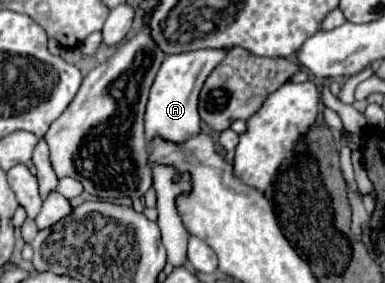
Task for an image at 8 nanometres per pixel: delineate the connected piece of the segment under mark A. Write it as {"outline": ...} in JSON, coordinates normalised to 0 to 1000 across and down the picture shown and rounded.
{"outline":[[[512,173],[465,194],[434,194],[397,286],[382,399],[377,399],[377,477],[382,491],[418,477],[439,498],[481,498],[496,470],[517,470],[522,420],[512,399],[512,343],[538,265],[584,208],[590,173]]]}

